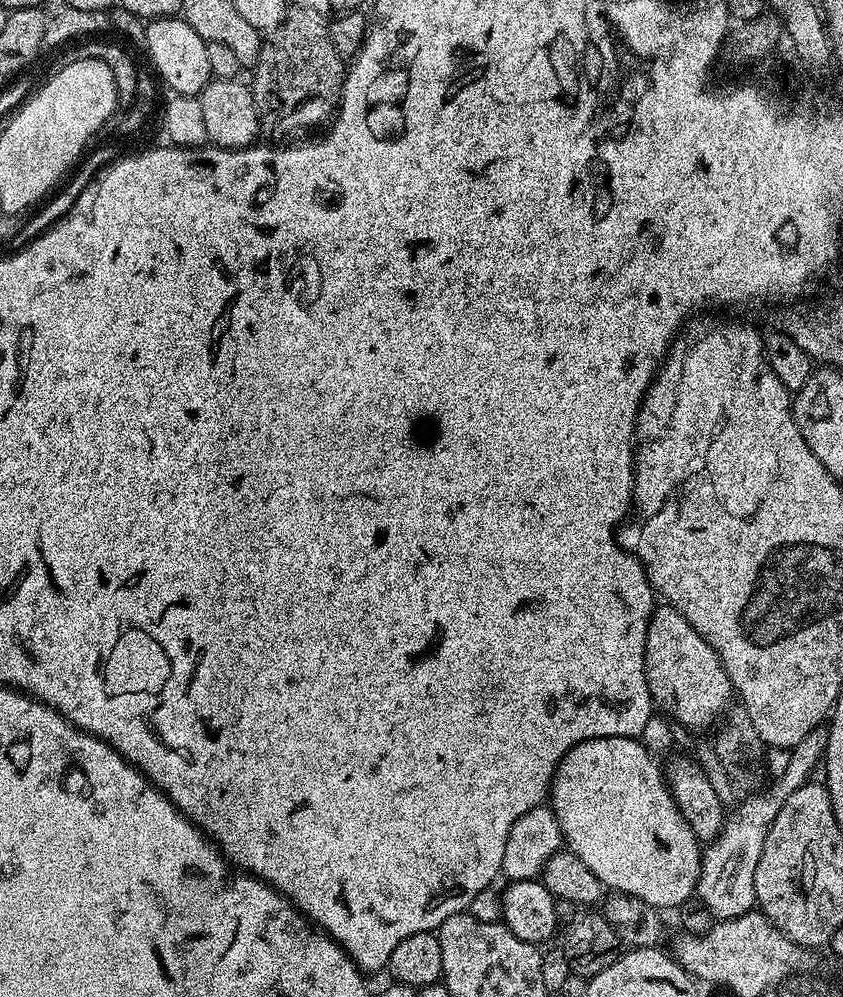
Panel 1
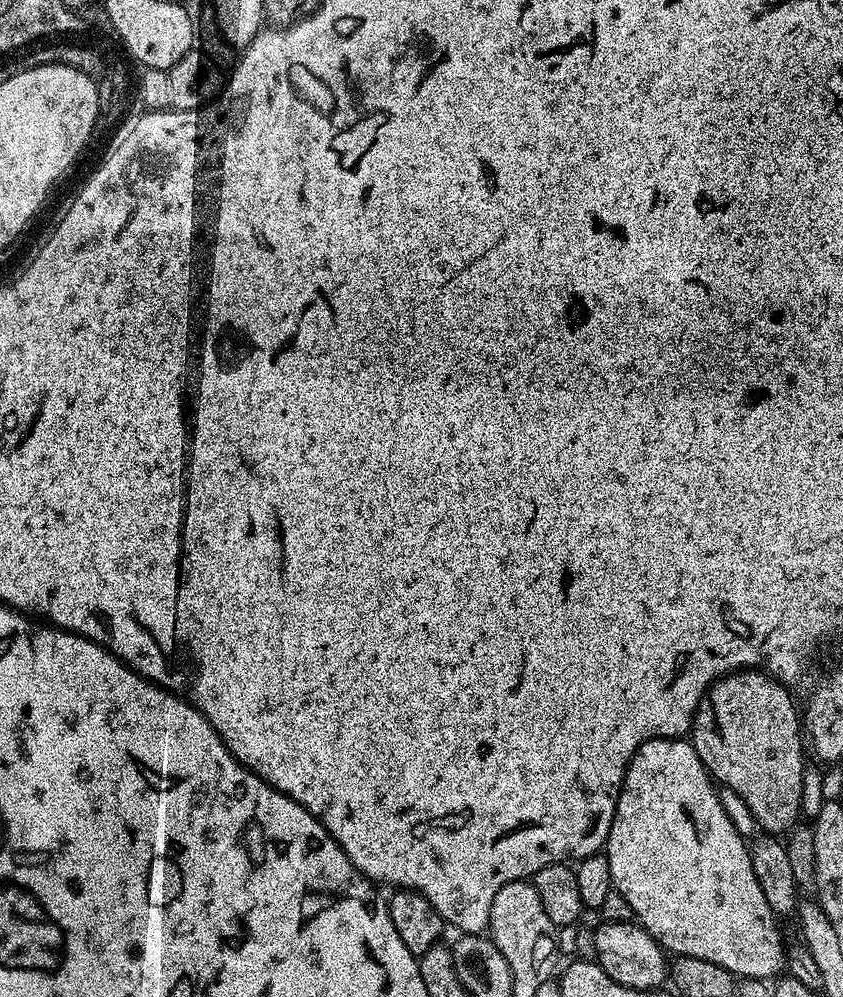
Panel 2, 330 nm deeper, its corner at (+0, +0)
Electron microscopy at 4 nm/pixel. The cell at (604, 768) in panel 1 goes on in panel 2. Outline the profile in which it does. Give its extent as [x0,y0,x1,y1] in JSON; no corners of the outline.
[606,738,786,980]

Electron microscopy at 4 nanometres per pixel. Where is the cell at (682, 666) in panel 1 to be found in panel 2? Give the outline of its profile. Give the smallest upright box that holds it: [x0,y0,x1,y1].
[690,670,806,833]

